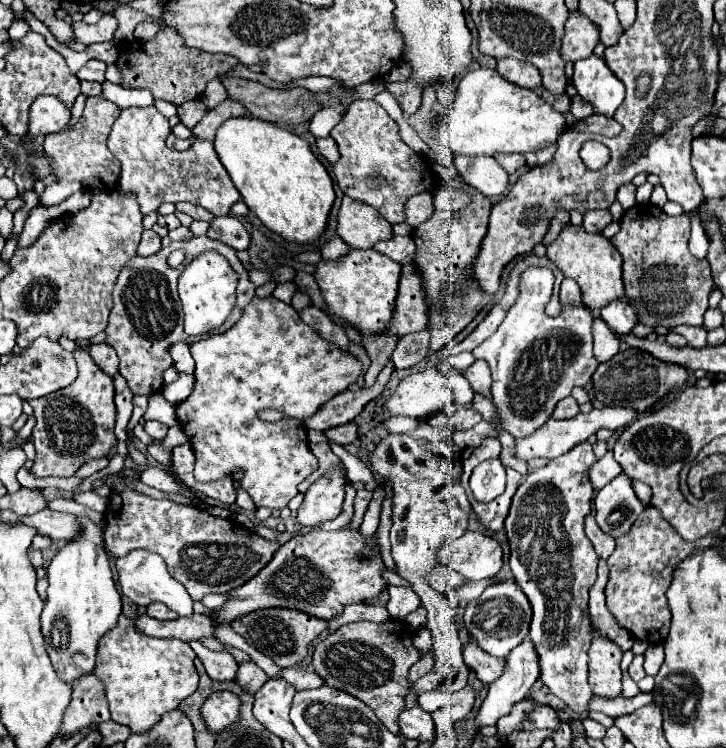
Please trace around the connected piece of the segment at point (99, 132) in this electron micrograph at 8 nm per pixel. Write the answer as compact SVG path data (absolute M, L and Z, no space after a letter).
M89 96L85 100L85 110L83 110L79 122L69 132L57 132L57 134L45 136L45 156L49 156L49 160L51 160L51 170L53 170L53 176L57 178L57 182L45 188L45 192L41 196L43 206L55 206L55 204L63 202L67 196L71 196L75 192L87 192L91 188L99 188L103 192L115 192L117 180L119 180L119 160L109 152L105 142L111 132L113 120L117 118L117 112L121 112L117 104L105 100L103 96Z

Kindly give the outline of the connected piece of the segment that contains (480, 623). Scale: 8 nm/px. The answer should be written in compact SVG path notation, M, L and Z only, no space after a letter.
M503 580L489 586L479 598L471 600L465 610L465 628L477 640L479 648L491 656L505 658L517 644L521 644L529 634L531 624L531 604L525 592L515 580Z

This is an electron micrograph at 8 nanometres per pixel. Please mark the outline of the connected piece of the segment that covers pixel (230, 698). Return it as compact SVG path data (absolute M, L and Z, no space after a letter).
M213 692L203 706L203 720L211 732L221 732L237 722L239 698L233 692Z

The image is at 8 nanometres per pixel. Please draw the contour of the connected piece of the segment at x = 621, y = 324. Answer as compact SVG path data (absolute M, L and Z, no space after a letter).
M613 300L613 304L601 308L601 318L607 322L611 330L617 332L631 332L639 324L637 312L627 300Z

